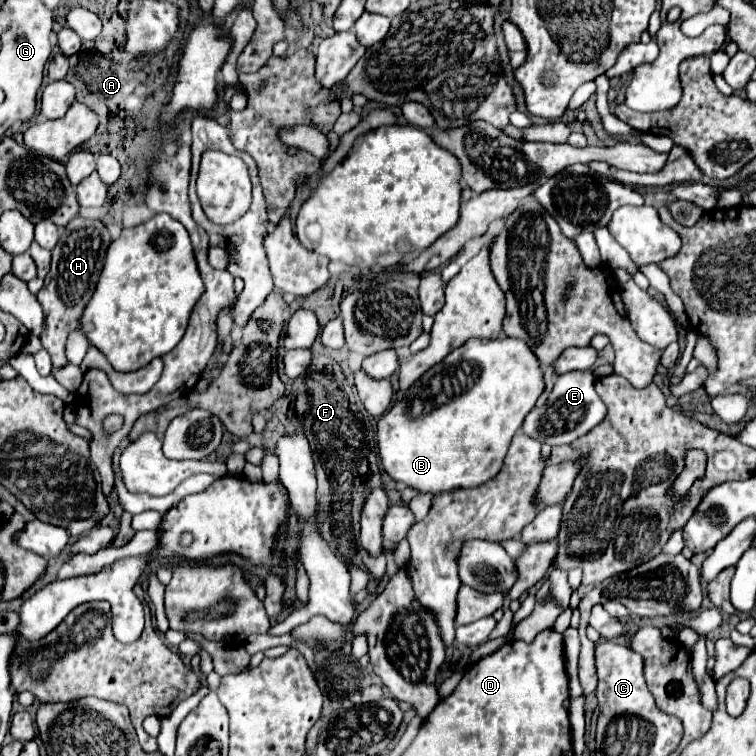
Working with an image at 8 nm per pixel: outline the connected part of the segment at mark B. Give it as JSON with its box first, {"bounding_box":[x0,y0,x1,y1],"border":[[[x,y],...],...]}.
{"bounding_box":[377,338,545,492],"border":[[[495,338],[495,340],[467,340],[463,346],[459,346],[457,350],[453,350],[445,360],[441,360],[439,364],[435,364],[431,370],[427,370],[407,392],[407,406],[401,408],[401,402],[397,402],[387,414],[381,416],[379,424],[377,424],[377,436],[379,436],[379,458],[381,458],[381,466],[385,472],[389,472],[389,476],[397,482],[405,482],[421,492],[447,492],[453,488],[473,488],[479,486],[483,482],[487,482],[489,478],[493,478],[503,464],[505,452],[511,444],[513,434],[517,432],[517,428],[523,424],[523,418],[533,410],[537,398],[545,392],[545,380],[543,380],[543,370],[539,364],[539,358],[533,356],[531,348],[527,348],[527,344],[523,344],[523,340],[519,338]]]}

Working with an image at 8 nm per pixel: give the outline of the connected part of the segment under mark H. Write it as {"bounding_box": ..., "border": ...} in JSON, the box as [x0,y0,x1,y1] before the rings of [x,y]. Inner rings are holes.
{"bounding_box":[37,218,111,368],"border":[[[73,218],[65,226],[65,230],[59,238],[59,244],[53,248],[51,272],[45,278],[49,282],[37,294],[37,300],[45,312],[45,330],[41,332],[41,344],[53,360],[53,368],[61,368],[67,364],[65,340],[67,340],[69,332],[79,324],[83,308],[87,306],[87,302],[91,300],[91,296],[95,292],[109,244],[111,244],[111,236],[109,236],[107,228],[101,224],[101,220]]]}

